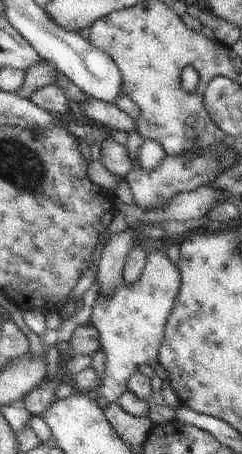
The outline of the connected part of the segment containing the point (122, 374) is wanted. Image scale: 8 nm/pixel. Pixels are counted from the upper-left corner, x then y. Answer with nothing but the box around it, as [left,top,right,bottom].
[89,252,180,410]

